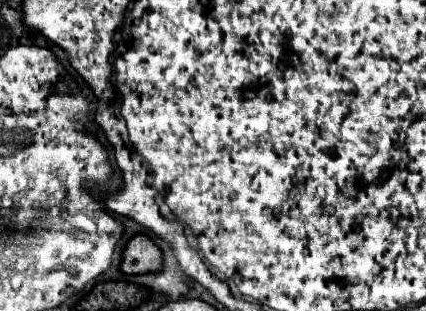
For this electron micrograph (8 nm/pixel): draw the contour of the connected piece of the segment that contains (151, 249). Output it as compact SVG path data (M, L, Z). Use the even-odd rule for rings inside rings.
M134 236L122 252L122 274L146 274L162 268L162 252L148 236Z

